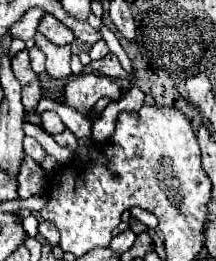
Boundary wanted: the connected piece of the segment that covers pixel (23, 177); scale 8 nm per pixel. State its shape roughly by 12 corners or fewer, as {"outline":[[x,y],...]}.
{"outline":[[25,156],[17,174],[19,196],[39,194],[45,170]]}

